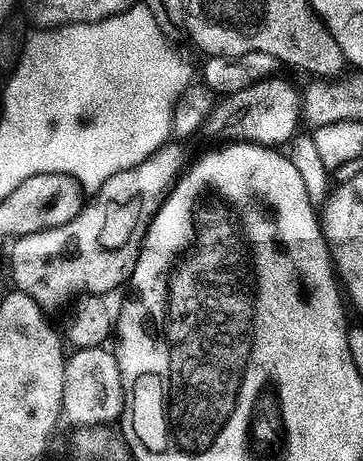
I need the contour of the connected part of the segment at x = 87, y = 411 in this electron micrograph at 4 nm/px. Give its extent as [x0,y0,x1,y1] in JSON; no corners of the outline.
[62,345,128,427]

